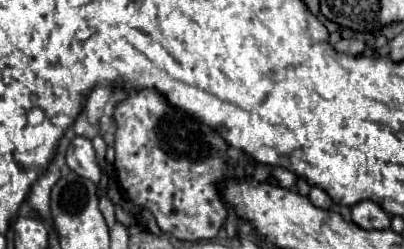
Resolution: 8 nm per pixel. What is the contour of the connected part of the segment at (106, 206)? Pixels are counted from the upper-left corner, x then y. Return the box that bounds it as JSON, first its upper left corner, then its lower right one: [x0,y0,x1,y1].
[100,189,116,227]

